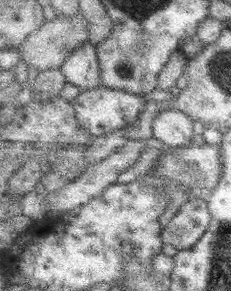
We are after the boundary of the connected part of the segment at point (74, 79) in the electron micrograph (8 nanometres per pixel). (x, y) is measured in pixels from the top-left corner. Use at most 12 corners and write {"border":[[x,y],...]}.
{"border":[[98,46],[73,51],[62,69],[82,91],[104,85]]}

